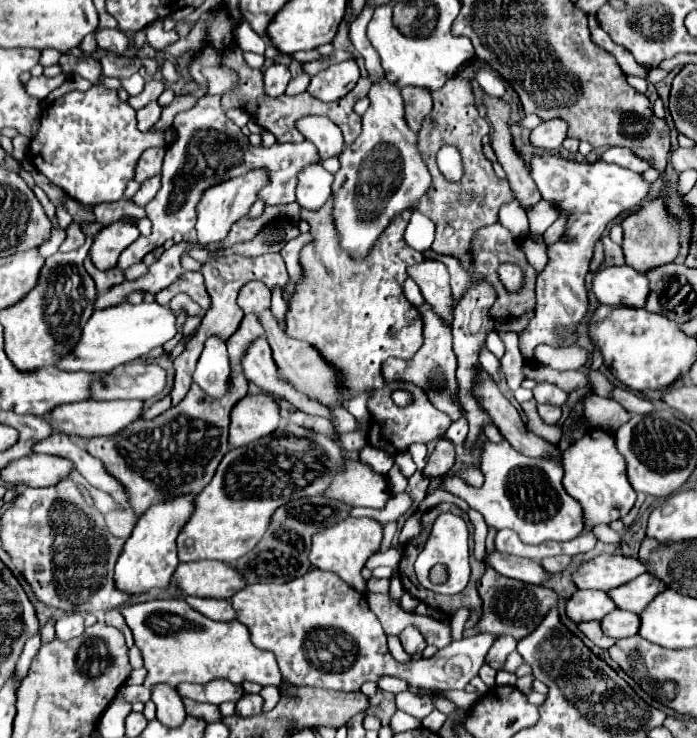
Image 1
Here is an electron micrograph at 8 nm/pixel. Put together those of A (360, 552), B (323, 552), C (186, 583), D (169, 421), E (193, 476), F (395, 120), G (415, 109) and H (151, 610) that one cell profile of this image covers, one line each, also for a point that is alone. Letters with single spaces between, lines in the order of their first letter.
A B
C
D E
F
G
H

